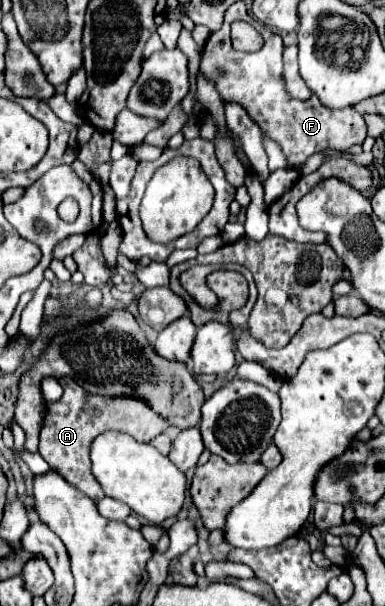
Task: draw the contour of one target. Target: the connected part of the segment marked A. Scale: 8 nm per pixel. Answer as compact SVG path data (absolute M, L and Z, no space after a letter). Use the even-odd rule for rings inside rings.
M61 377L61 387L65 389L63 397L55 403L47 403L47 415L41 427L39 453L53 469L57 469L65 479L69 479L69 483L73 483L79 491L83 491L93 501L97 501L105 497L105 493L91 473L91 461L89 461L91 441L103 431L113 429L113 431L129 433L133 439L147 443L155 435L165 431L169 425L145 401L131 399L131 397L107 399L101 395L91 395L69 377Z

